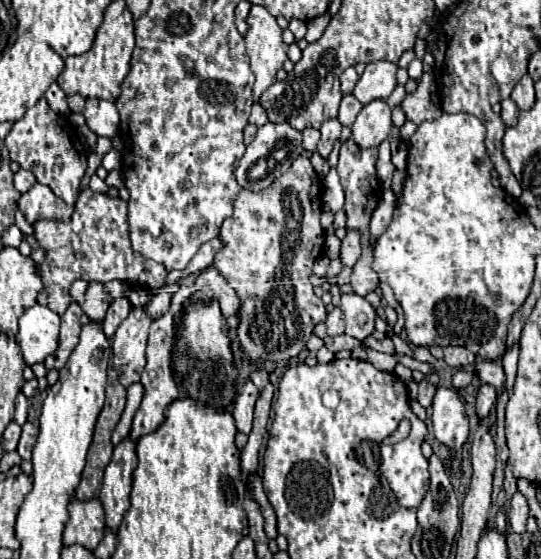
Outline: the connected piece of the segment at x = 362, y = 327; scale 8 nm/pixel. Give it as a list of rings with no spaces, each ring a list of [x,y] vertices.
[[[342,294],[340,304],[346,320],[346,334],[358,340],[368,338],[374,332],[376,310],[358,294]]]

